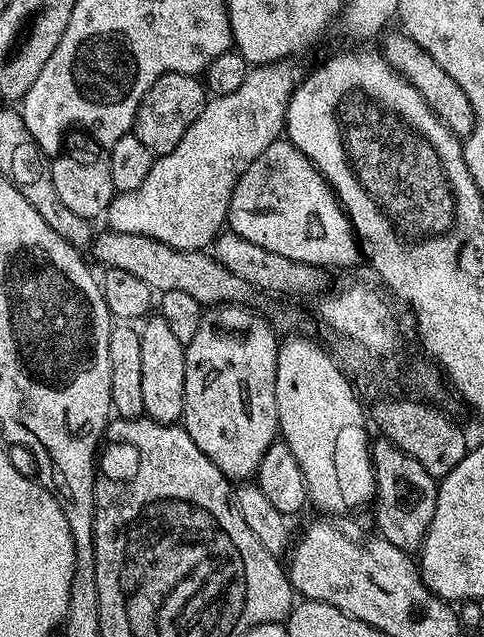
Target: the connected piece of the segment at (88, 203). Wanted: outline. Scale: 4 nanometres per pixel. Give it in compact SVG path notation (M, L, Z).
M73 129L64 136L60 155L52 160L51 177L63 205L79 213L79 217L90 221L104 216L109 210L109 202L114 197L111 181L111 161L106 148L102 147L92 135L81 129Z

